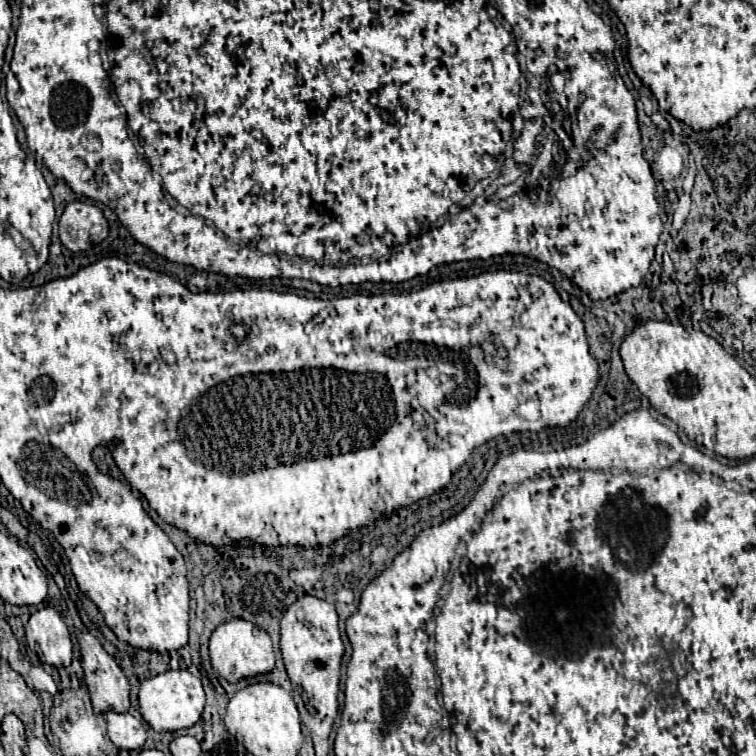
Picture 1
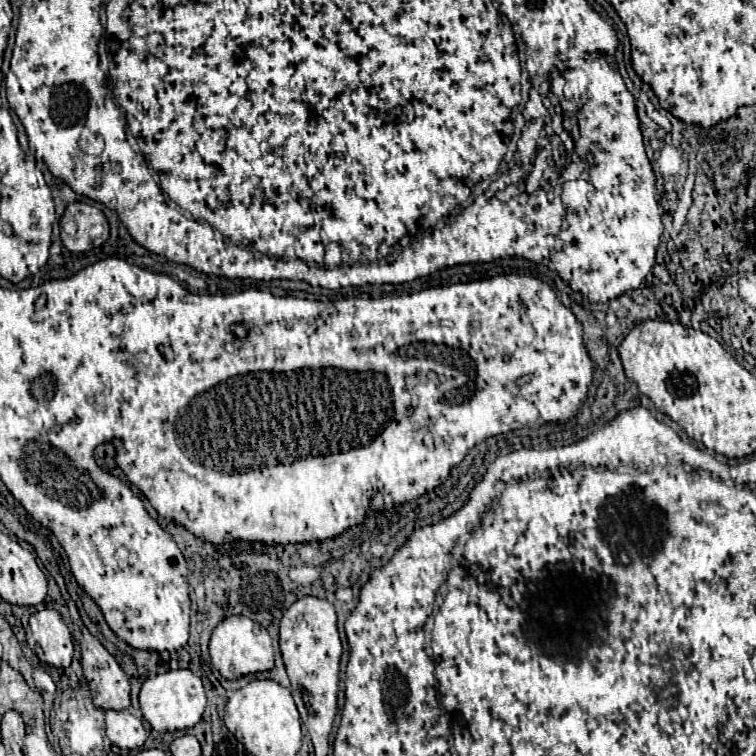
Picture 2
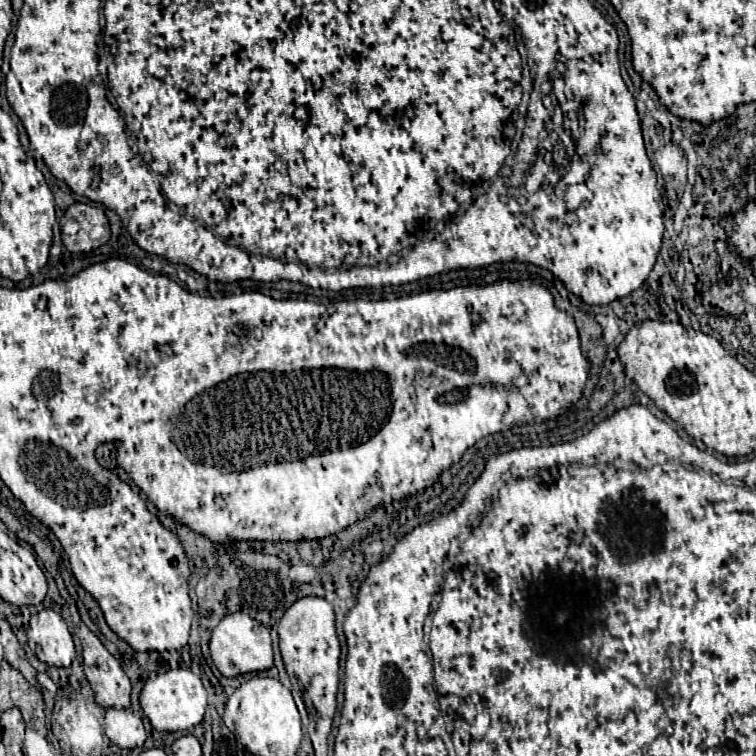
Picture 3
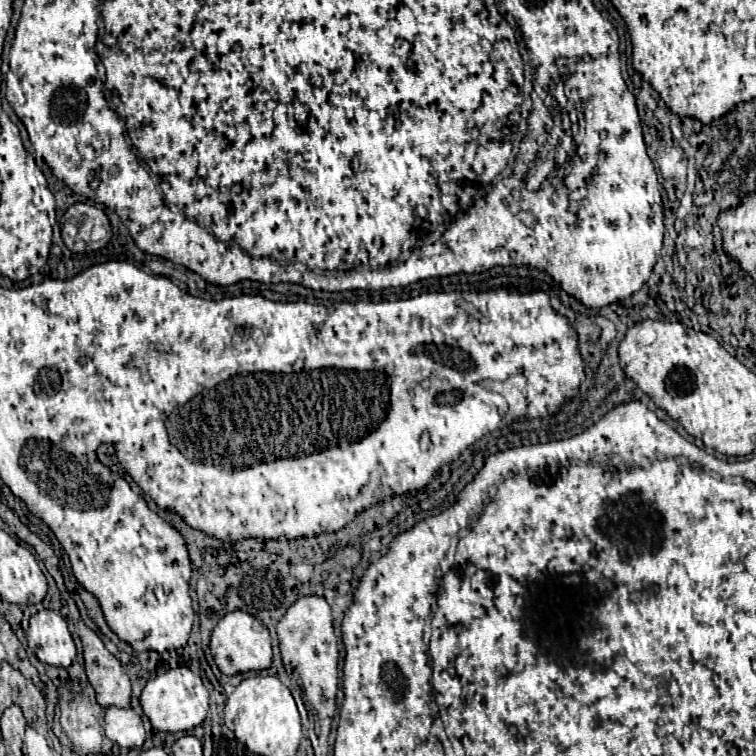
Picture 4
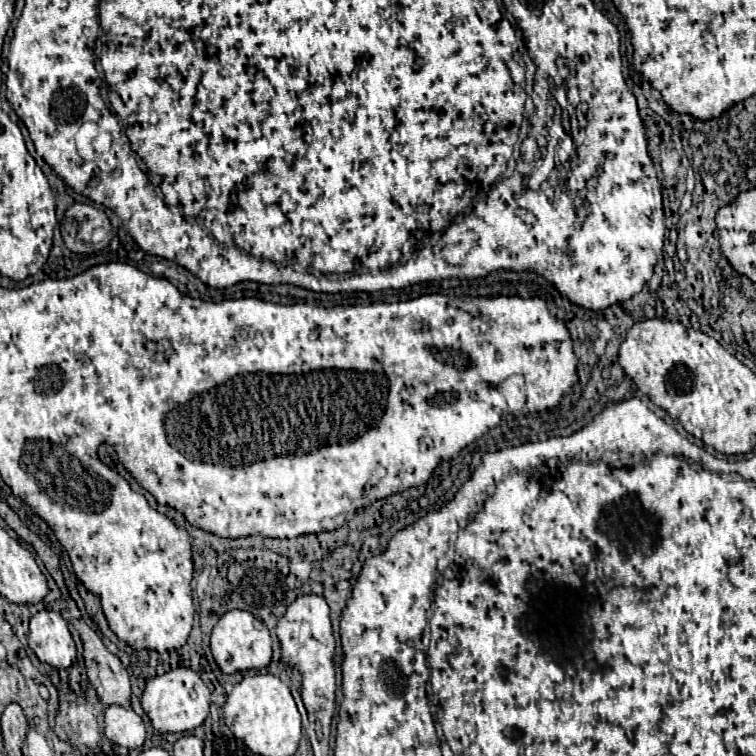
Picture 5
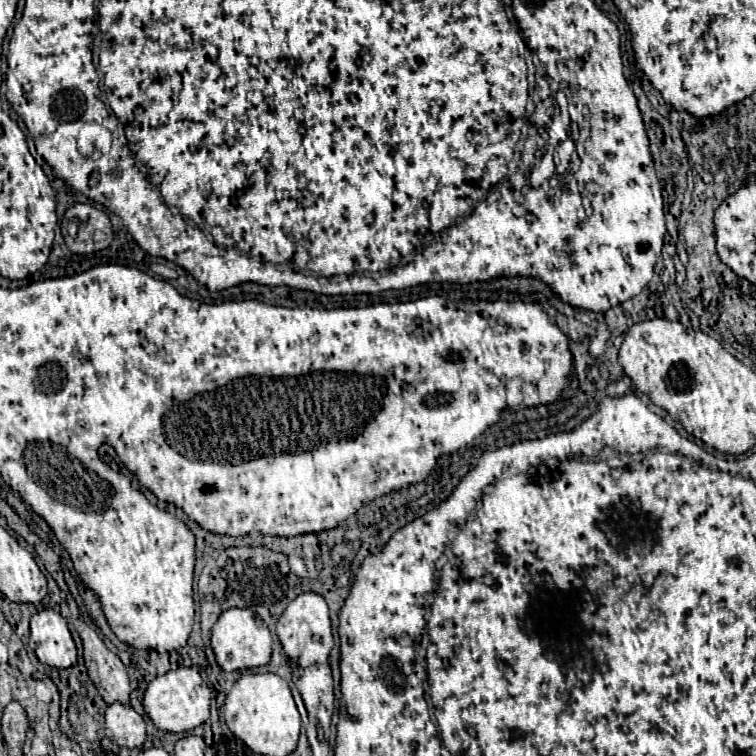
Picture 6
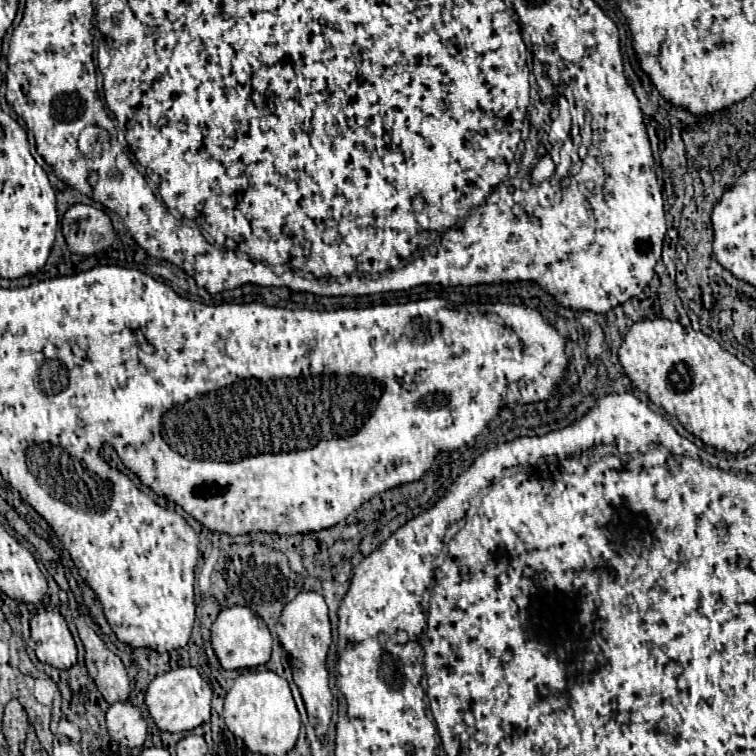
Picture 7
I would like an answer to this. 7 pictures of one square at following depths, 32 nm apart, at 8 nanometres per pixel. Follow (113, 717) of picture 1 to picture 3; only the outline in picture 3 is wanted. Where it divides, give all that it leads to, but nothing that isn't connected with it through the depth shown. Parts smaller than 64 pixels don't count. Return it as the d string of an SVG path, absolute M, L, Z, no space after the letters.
M110 708L106 710L106 736L118 744L120 748L142 748L144 740L146 740L146 730L144 730L144 724L142 724L142 718L140 716L134 716L130 710L116 710L116 708Z

